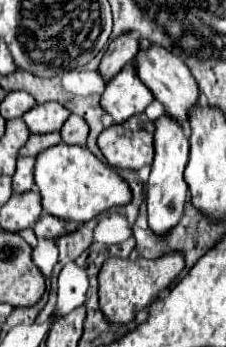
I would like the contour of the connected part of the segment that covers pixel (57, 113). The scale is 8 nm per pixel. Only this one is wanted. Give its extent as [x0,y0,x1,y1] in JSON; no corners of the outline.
[23,102,71,134]

